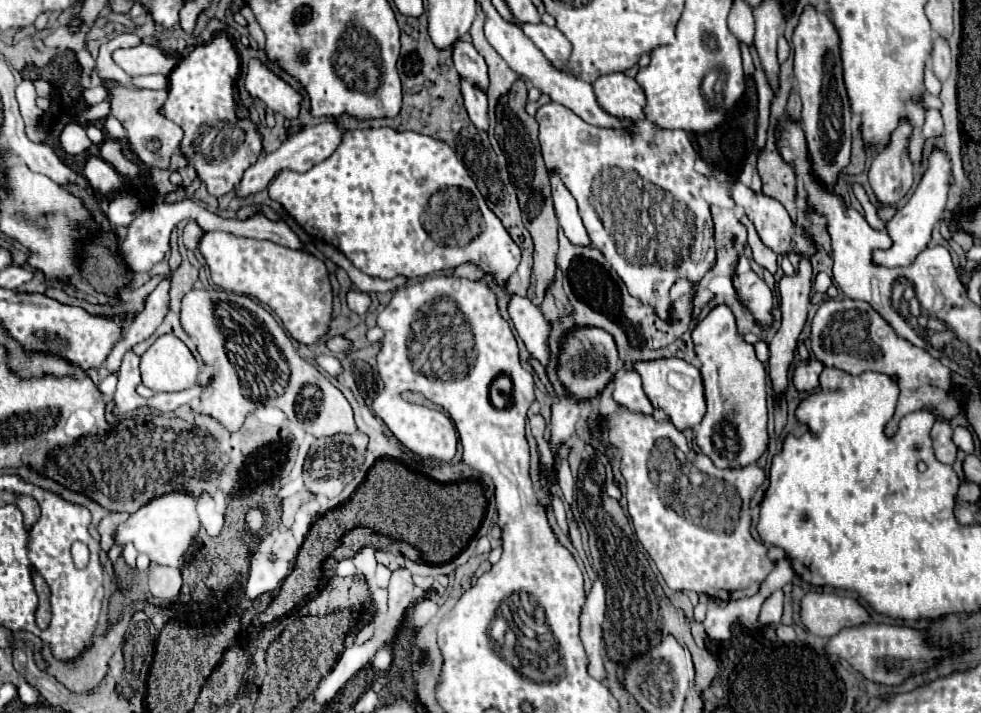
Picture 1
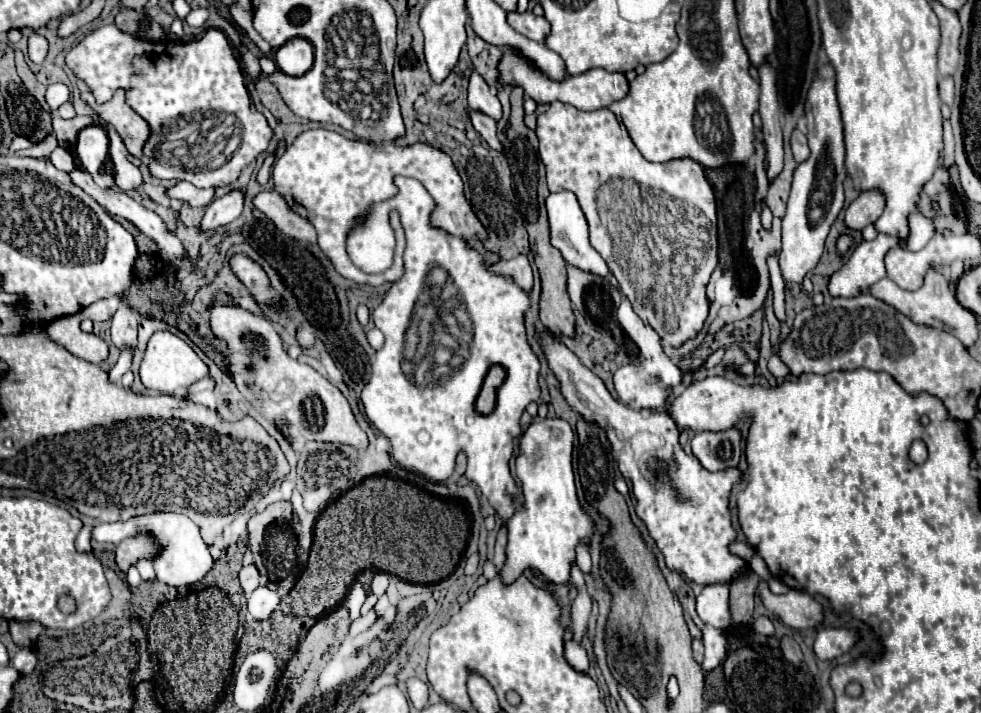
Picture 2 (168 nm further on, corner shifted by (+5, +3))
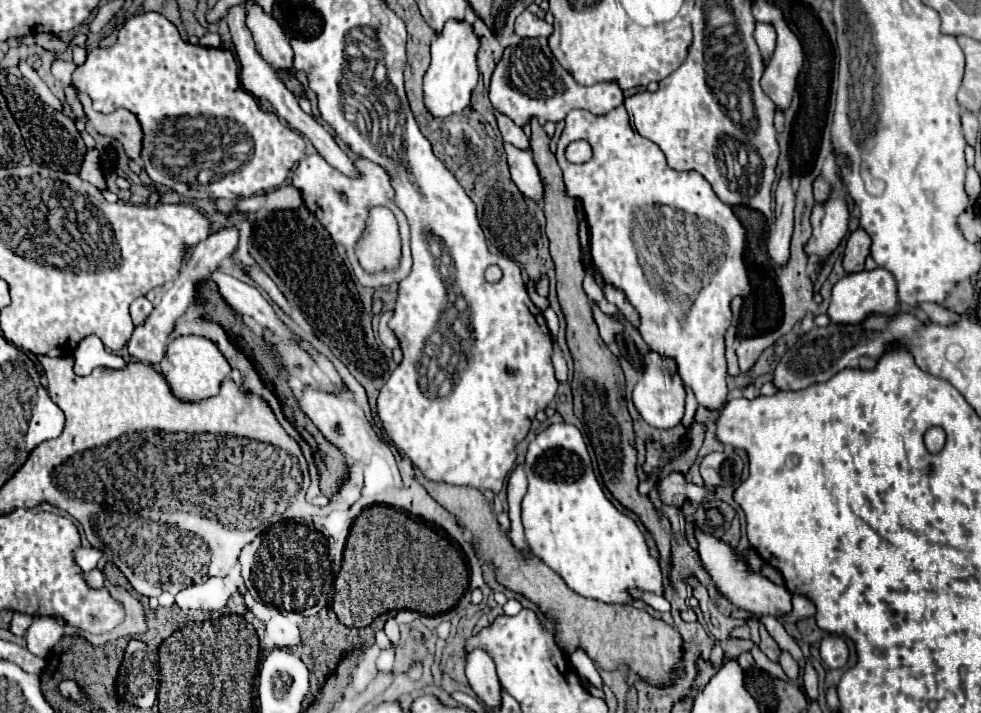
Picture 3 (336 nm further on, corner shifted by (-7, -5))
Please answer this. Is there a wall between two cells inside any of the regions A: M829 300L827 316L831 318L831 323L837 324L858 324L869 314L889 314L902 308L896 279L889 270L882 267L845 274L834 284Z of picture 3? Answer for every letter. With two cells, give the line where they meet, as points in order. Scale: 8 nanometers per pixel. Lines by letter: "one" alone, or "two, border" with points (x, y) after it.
A: one

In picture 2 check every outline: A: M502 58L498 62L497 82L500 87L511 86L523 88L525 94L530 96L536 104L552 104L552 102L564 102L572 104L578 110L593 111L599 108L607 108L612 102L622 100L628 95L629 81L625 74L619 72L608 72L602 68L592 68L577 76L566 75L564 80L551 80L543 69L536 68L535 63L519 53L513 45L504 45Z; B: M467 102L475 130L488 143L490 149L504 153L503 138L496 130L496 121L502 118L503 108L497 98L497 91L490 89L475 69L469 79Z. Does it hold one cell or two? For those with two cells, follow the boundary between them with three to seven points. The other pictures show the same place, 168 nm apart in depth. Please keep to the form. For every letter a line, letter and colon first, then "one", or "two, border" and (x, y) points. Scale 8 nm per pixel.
A: one
B: two, border (471, 111), (475, 110), (489, 115), (495, 121)

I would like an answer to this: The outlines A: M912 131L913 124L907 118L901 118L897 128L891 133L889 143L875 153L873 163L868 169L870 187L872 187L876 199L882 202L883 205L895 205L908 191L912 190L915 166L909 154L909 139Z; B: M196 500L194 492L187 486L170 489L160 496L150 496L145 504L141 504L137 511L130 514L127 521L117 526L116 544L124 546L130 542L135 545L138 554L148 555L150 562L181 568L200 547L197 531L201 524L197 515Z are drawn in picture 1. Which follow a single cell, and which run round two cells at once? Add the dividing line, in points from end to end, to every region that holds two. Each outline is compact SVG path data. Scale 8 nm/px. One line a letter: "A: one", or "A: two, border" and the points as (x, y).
A: one
B: one

